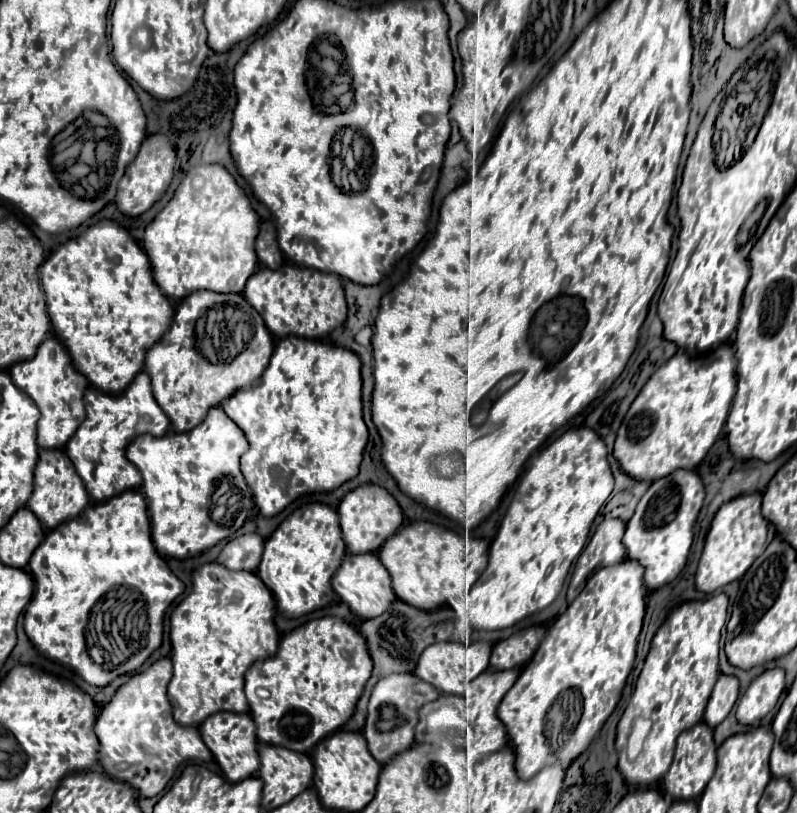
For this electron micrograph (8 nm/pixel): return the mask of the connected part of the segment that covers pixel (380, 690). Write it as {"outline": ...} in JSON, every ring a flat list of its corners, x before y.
{"outline":[[403,673,403,675,387,675,379,679,375,685,369,707,367,707,367,721,363,727,363,735,367,739,371,755,383,765,393,755,409,749,415,741,415,725,417,725,417,711,439,697,439,691,431,687,431,683,423,683,415,673]]}

